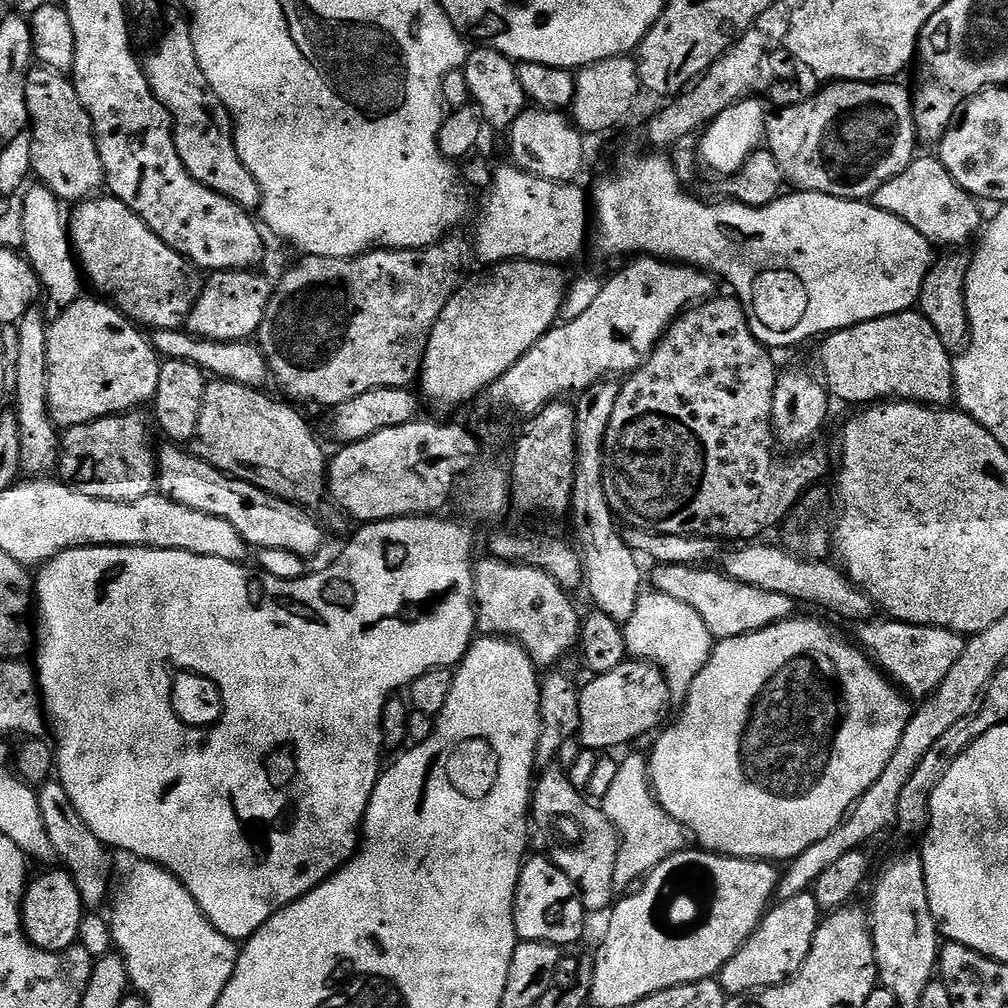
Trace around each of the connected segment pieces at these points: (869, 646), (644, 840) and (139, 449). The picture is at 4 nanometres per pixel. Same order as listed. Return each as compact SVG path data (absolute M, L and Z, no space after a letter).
M891 618L876 619L861 623L857 627L860 628L856 632L857 638L860 639L859 647L893 685L899 686L909 697L925 698L931 695L962 654L965 637L945 628L903 624L900 620Z
M628 756L624 761L619 761L614 782L610 782L602 797L602 811L616 829L618 837L615 879L617 885L628 884L635 876L643 877L671 852L679 852L685 847L685 829L681 828L656 799L650 787L648 766L643 759Z
M133 410L130 412L122 412L118 416L103 416L102 418L98 418L97 420L91 420L90 422L86 422L85 424L79 424L78 426L74 426L73 428L65 428L63 429L62 435L60 436L60 455L58 457L58 476L59 479L63 480L64 483L71 486L74 490L78 490L78 494L87 494L90 498L106 498L106 502L135 502L137 498L146 498L147 496L153 495L154 489L156 488L156 466L157 461L154 459L154 452L152 456L152 436L148 433L148 424L146 421L140 417L141 413L139 411Z

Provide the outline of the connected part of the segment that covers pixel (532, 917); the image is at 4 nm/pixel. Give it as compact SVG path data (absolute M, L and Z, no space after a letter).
M543 854L529 855L520 868L516 893L512 903L514 926L520 940L546 942L557 946L576 944L584 932L586 909L576 888L558 866L554 866Z

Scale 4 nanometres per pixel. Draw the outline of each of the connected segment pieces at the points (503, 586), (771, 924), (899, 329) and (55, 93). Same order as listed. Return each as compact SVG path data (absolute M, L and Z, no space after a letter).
M487 558L477 559L472 569L472 599L476 609L476 623L481 633L501 638L515 638L520 647L527 653L532 664L551 669L552 664L559 656L564 656L568 651L575 649L580 635L581 617L576 616L576 608L567 591L554 582L548 574L540 568L530 564L509 562Z
M804 891L775 904L761 917L756 931L720 971L718 979L725 993L743 995L780 984L792 976L808 957L813 936L819 928L817 900L811 891Z
M909 310L906 312L899 312L898 314L890 314L889 316L883 316L877 320L871 320L870 322L862 322L856 324L853 328L843 328L837 332L827 333L819 341L820 344L820 368L824 371L822 375L822 383L825 388L833 397L836 396L840 400L845 400L848 404L860 404L856 406L871 406L877 402L892 402L895 400L907 400L909 404L926 404L933 408L944 408L952 400L958 392L958 381L956 373L954 371L954 356L949 348L942 342L942 338L938 338L938 334L934 330L932 323L920 313L918 310Z
M36 66L25 77L24 90L33 138L30 158L35 179L61 202L95 197L105 187L102 160L98 158L92 119L82 106L71 79L53 68Z

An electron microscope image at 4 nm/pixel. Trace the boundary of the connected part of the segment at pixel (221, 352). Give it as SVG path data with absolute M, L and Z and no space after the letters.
M161 328L153 331L150 336L150 343L156 349L157 356L167 360L181 360L192 363L201 371L212 378L222 380L233 380L235 384L241 384L247 388L257 390L265 387L264 383L269 383L270 373L259 343L242 341L210 341L196 339L184 330L173 330Z

